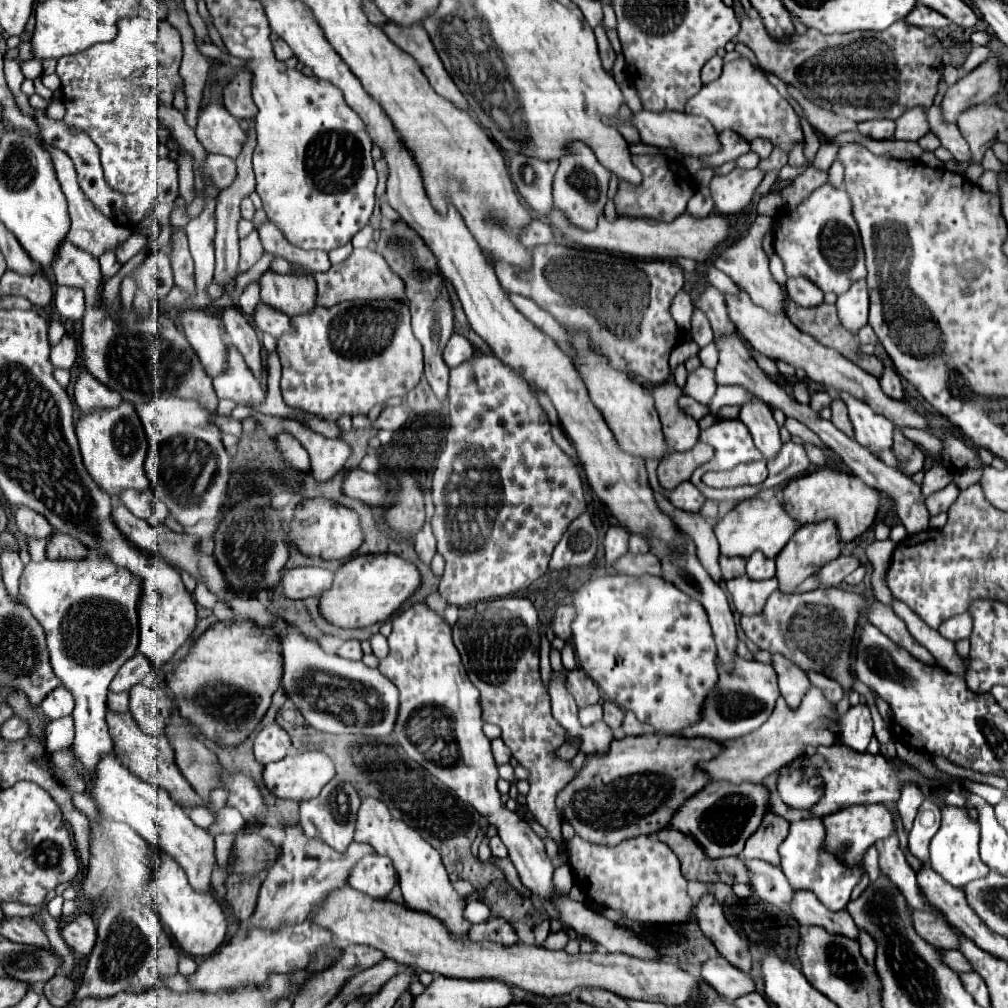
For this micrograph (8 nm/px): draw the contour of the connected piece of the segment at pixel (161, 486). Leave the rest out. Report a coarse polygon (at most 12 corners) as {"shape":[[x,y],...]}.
{"shape":[[195,400],[137,406],[145,472],[171,516],[215,520],[233,476]]}

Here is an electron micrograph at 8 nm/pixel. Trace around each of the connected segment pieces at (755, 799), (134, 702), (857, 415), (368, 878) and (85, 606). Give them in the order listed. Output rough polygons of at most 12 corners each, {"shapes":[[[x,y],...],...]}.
{"shapes":[[[709,782],[671,820],[709,858],[739,856],[763,784]],[[137,684],[129,712],[149,736],[165,732],[173,704],[167,694]],[[847,392],[855,440],[873,454],[893,446],[893,424]],[[365,856],[347,884],[371,898],[398,881],[387,856]],[[89,552],[29,562],[21,602],[75,698],[73,752],[109,754],[141,580]]]}

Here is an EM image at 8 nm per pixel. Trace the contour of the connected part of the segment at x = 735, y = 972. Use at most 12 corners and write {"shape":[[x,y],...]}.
{"shape":[[723,956],[707,960],[701,976],[729,1002],[755,990],[751,976]]}

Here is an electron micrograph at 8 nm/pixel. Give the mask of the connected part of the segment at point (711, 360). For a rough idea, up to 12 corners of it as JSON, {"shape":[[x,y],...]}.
{"shape":[[713,342],[699,350],[703,366],[717,366],[717,346]]}

